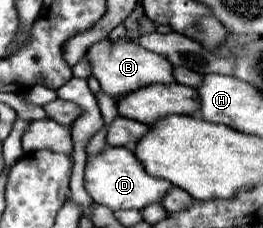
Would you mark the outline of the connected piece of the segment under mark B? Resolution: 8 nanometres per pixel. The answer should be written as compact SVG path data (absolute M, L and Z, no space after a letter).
M99 41L95 43L87 55L85 55L93 67L93 75L99 79L101 89L105 95L109 95L113 101L119 101L121 97L153 85L153 83L161 83L161 85L171 85L175 83L173 79L173 65L163 59L161 55L155 55L143 47L139 47L133 41L125 41L125 43L109 43L109 41Z

